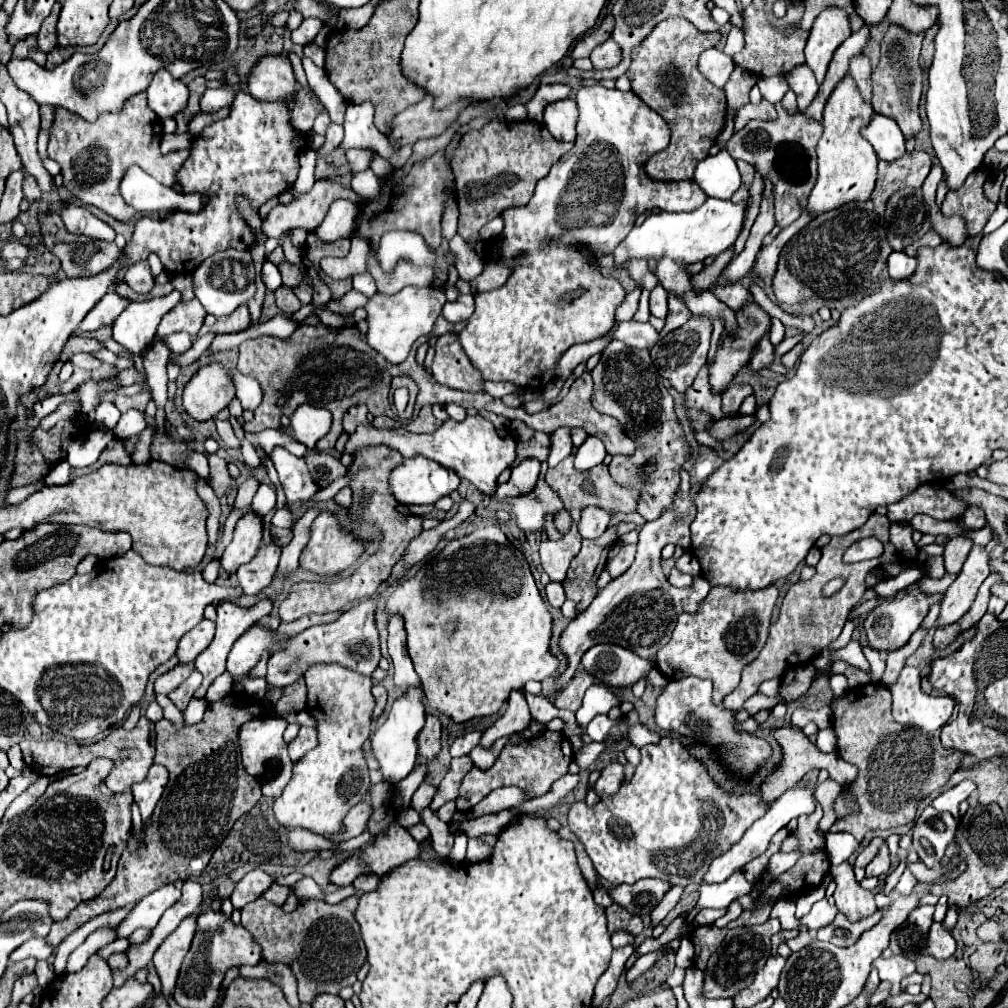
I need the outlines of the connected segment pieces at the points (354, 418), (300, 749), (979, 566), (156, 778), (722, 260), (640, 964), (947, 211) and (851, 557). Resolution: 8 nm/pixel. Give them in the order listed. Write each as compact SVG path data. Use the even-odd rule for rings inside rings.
M356 404L356 406L350 406L348 412L344 414L344 430L346 432L352 432L356 430L358 424L364 424L368 422L368 408L364 404Z
M301 726L298 738L288 746L288 754L292 758L292 762L298 762L306 752L310 752L312 748L316 748L318 738L316 738L316 728Z
M992 540L988 546L974 546L970 550L970 556L958 574L958 578L950 584L950 588L944 594L944 600L940 604L940 616L938 616L938 628L944 628L948 624L958 622L972 606L974 596L980 588L980 584L988 578L990 566L988 558L996 542Z
M158 764L150 766L148 776L142 782L132 784L130 790L132 790L134 802L140 806L144 822L148 822L148 818L152 816L152 810L154 810L156 802L160 800L166 784L168 784L168 770Z
M726 250L726 252L722 252L720 256L716 256L716 260L714 260L710 266L706 266L706 268L704 268L704 272L700 272L700 274L694 274L696 288L700 288L700 290L706 290L706 288L714 286L714 284L718 282L718 276L720 276L720 272L724 270L724 266L726 266L726 264L732 260L732 254L734 254L734 250Z
M664 945L656 951L641 956L627 972L627 981L634 981L638 976L650 969L658 960L658 958L667 950L667 948L668 945Z
M978 168L972 176L966 178L964 186L950 190L942 204L944 216L958 214L958 216L966 218L970 236L980 234L982 228L986 226L986 222L990 220L992 212L996 210L996 204L990 202L982 192L982 184L986 178L988 178L988 170Z
M864 538L854 542L846 552L844 552L844 563L851 564L870 558L880 558L884 552L884 546L878 538Z

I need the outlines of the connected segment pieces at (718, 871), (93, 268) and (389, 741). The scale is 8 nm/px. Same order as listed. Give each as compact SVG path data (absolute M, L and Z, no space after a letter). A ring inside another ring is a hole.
M796 784L794 788L786 790L786 792L768 808L768 812L766 812L762 818L758 818L758 820L744 832L744 836L740 838L740 842L736 842L736 844L734 844L728 852L724 852L722 856L714 858L714 862L710 864L708 872L706 872L704 878L702 878L702 884L716 884L716 882L728 880L734 872L742 870L750 860L754 860L754 858L758 858L760 854L764 854L766 848L768 848L768 844L770 844L770 838L772 838L780 828L784 828L792 818L798 818L798 816L802 816L802 814L812 814L812 812L814 812L814 792L812 792L808 786L804 788L804 786Z
M48 212L38 214L40 218L40 236L44 238L46 248L58 256L62 270L68 278L94 276L106 270L118 256L120 248L114 242L102 242L84 238L80 234L68 234L60 226L50 226L46 218Z
M422 686L418 690L408 690L392 704L392 710L388 714L388 720L384 722L382 728L372 732L372 750L380 762L380 772L384 774L384 780L390 784L398 784L402 778L406 778L412 768L416 766L416 756L418 756L418 744L416 738L420 730L424 728L424 690Z

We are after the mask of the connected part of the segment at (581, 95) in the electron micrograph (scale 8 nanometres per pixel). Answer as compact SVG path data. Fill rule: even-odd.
M582 86L576 94L580 118L574 148L560 158L546 178L536 184L536 192L526 206L508 208L502 216L504 230L500 236L486 240L484 260L510 264L512 272L506 284L498 290L480 292L474 296L476 310L468 326L460 332L460 344L472 364L492 382L514 382L524 390L544 390L554 380L554 368L562 354L580 342L590 342L604 336L614 324L614 312L624 300L624 288L616 278L604 278L598 268L588 260L588 254L610 254L634 226L636 216L648 210L686 212L702 206L706 194L692 180L684 182L658 182L644 172L646 160L664 150L670 140L670 128L660 114L646 106L634 92L620 92L616 88ZM584 290L578 298L560 304L566 292Z

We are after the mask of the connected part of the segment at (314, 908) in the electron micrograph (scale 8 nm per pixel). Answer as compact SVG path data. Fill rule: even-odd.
M350 896L346 900L342 900L336 906L330 906L326 902L320 900L306 900L298 904L298 910L292 914L282 912L280 906L268 902L266 898L258 898L250 904L246 904L240 912L242 912L242 926L252 930L254 940L260 944L262 948L262 958L266 962L284 962L288 964L296 978L298 978L298 998L300 1002L312 1004L312 1000L318 994L338 994L338 990L342 986L348 986L352 982L356 982L356 974L358 974L358 966L362 966L366 962L366 948L360 936L360 926L354 920L354 910L358 906L358 896Z

